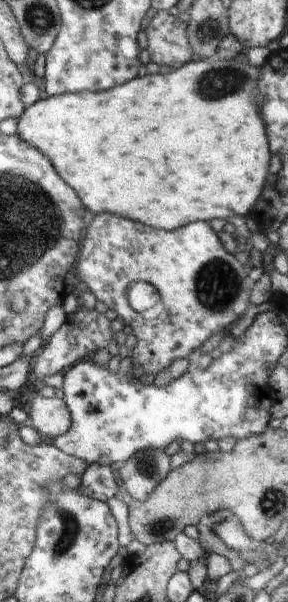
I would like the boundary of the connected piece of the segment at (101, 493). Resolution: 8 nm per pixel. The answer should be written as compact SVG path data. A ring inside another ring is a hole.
M92 464L87 467L82 474L81 485L78 491L82 495L94 498L95 500L105 502L111 497L115 497L120 482L118 476L109 466Z

